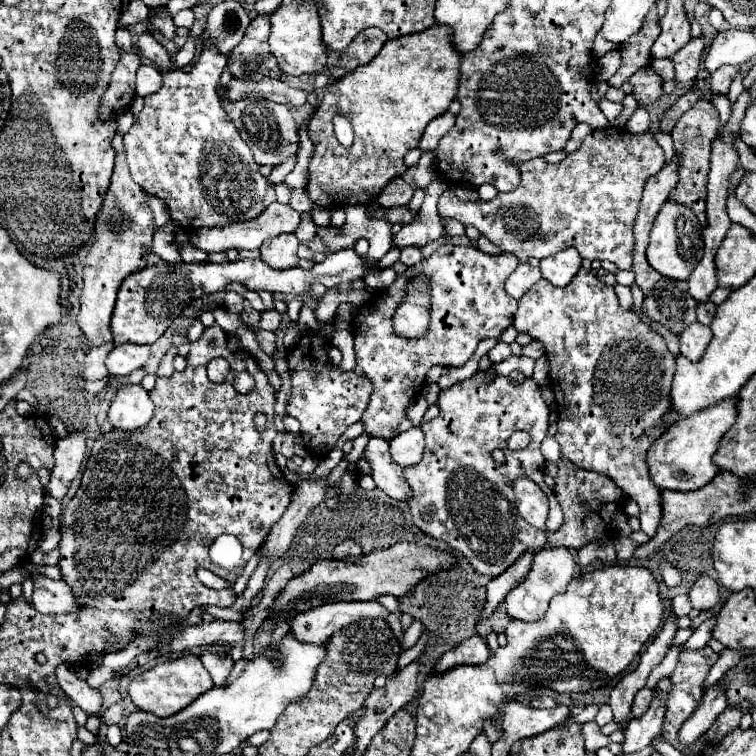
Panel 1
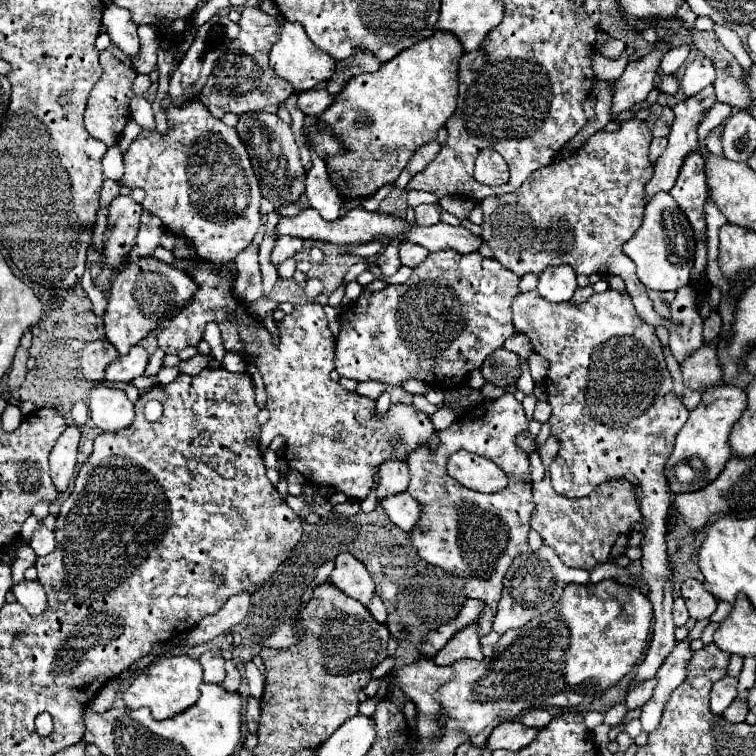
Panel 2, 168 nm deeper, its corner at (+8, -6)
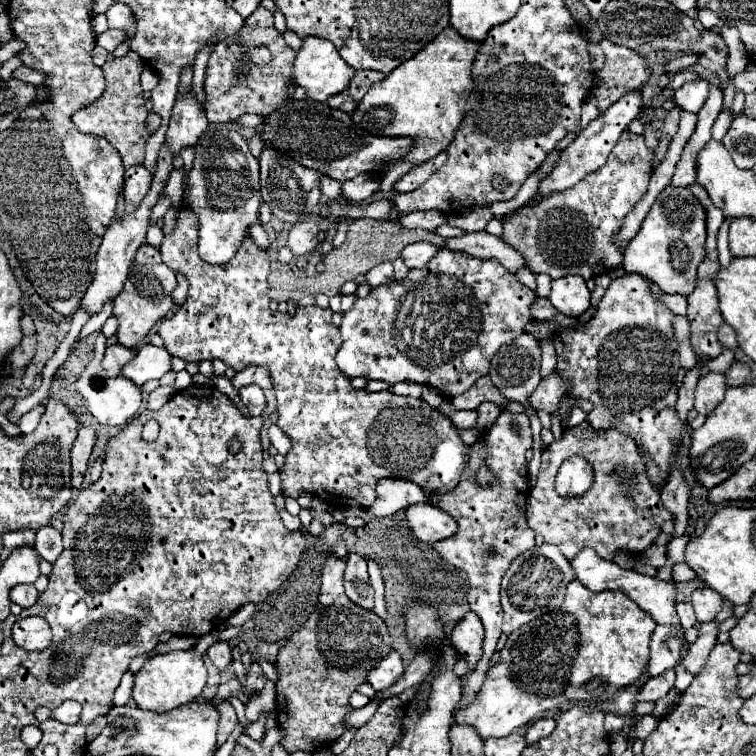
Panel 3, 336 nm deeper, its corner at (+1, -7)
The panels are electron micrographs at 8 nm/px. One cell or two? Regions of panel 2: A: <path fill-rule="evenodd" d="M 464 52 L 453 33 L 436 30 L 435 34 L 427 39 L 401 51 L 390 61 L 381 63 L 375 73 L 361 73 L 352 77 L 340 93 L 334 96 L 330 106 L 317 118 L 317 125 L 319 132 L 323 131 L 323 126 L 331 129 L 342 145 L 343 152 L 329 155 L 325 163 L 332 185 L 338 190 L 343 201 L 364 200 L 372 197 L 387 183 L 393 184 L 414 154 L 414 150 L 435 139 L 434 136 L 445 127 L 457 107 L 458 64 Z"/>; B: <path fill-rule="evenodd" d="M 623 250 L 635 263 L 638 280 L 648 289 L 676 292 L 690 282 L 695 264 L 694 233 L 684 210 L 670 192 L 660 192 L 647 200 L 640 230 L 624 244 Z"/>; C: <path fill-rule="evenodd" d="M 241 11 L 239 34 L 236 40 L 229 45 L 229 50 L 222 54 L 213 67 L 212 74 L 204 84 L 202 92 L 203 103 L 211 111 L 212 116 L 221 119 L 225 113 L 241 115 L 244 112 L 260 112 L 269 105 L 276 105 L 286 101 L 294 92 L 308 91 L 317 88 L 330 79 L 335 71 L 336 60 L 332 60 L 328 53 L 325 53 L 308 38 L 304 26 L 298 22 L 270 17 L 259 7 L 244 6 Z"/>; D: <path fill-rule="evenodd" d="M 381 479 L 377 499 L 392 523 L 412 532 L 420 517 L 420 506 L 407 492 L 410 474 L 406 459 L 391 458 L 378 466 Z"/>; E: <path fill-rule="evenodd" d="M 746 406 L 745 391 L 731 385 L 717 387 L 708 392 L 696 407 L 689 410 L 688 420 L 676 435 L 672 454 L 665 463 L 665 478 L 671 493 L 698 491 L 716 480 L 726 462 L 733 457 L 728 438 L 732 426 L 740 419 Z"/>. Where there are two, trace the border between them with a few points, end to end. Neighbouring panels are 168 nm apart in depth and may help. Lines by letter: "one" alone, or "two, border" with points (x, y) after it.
A: one
B: one
C: two, border (279, 24), (278, 38), (271, 45), (268, 52), (268, 64), (295, 91)
D: two, border (406, 492), (387, 494), (379, 500)
E: one

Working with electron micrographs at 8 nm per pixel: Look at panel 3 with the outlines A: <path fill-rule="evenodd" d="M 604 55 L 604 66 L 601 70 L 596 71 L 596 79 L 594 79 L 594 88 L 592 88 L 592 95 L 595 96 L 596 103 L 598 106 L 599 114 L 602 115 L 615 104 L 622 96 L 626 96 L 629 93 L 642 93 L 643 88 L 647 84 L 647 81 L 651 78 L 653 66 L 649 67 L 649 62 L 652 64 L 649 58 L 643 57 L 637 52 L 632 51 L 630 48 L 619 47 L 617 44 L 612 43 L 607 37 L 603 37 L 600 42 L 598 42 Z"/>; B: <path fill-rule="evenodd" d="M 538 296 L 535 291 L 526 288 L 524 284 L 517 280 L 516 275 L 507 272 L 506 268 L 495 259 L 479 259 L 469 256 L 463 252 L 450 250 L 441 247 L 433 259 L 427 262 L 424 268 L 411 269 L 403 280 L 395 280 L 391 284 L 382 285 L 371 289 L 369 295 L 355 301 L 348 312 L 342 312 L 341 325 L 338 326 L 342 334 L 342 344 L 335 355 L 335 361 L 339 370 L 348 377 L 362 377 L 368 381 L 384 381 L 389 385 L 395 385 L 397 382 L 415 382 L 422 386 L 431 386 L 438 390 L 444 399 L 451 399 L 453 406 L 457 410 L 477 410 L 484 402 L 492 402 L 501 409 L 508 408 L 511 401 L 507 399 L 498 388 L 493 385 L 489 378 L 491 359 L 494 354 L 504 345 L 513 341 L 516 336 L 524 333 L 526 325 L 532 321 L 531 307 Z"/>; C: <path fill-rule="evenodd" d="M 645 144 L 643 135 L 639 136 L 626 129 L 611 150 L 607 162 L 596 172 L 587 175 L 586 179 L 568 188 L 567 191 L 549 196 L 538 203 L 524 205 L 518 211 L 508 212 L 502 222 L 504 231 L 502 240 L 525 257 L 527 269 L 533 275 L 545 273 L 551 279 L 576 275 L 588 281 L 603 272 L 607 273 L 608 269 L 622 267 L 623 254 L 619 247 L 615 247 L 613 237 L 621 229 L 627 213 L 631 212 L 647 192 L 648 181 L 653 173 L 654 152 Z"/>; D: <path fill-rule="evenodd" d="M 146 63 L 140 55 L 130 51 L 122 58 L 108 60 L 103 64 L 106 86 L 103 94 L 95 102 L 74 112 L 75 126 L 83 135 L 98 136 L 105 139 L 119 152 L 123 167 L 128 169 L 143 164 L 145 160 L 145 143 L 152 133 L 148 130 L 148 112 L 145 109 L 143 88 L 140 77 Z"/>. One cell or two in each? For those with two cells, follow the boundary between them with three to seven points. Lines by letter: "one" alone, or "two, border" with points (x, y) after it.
A: one
B: two, border (487, 375), (482, 376), (465, 391), (451, 399)
C: one
D: one

